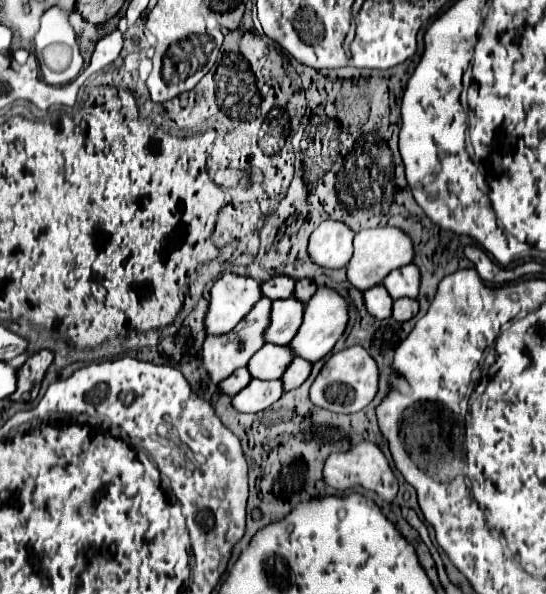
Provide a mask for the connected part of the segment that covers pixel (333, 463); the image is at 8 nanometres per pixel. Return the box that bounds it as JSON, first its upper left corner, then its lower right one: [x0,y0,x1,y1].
[323,442,399,504]

